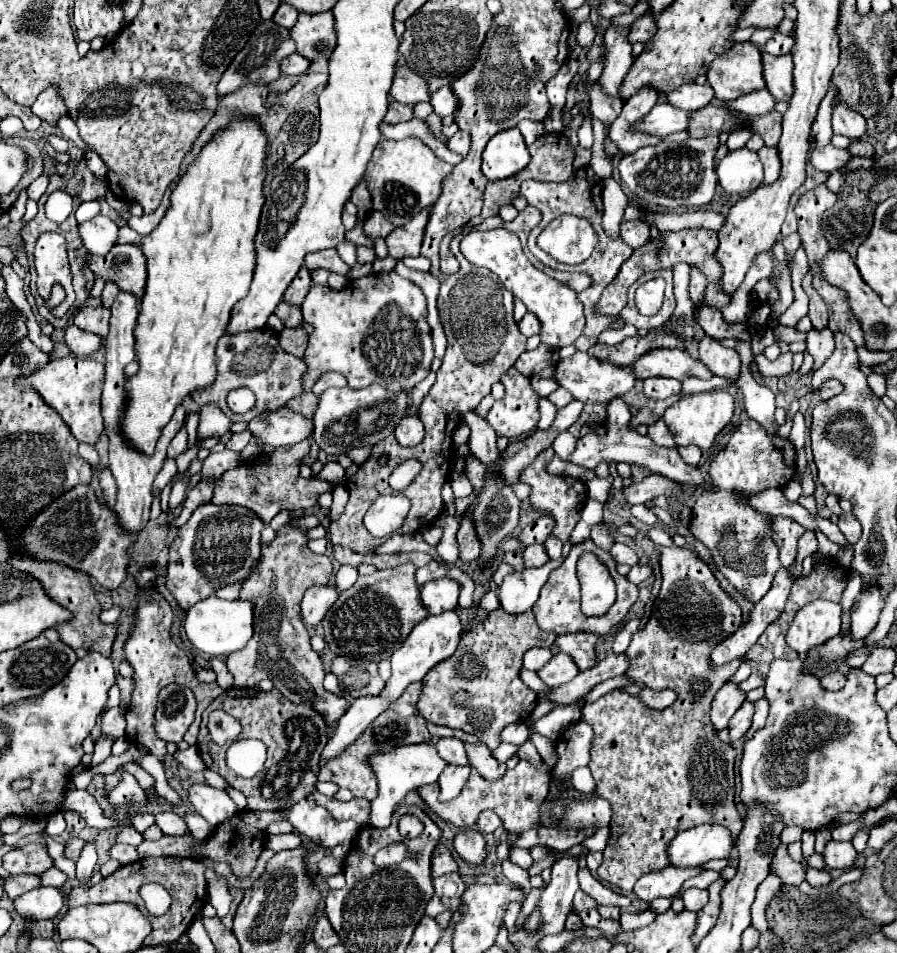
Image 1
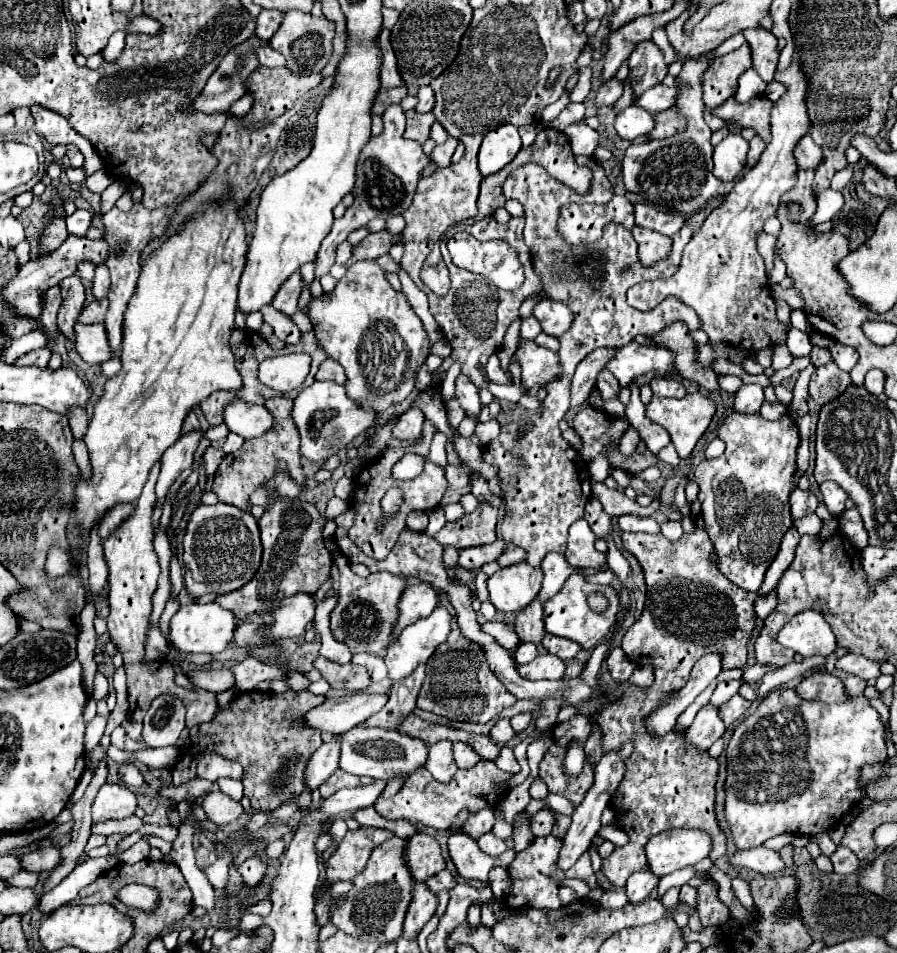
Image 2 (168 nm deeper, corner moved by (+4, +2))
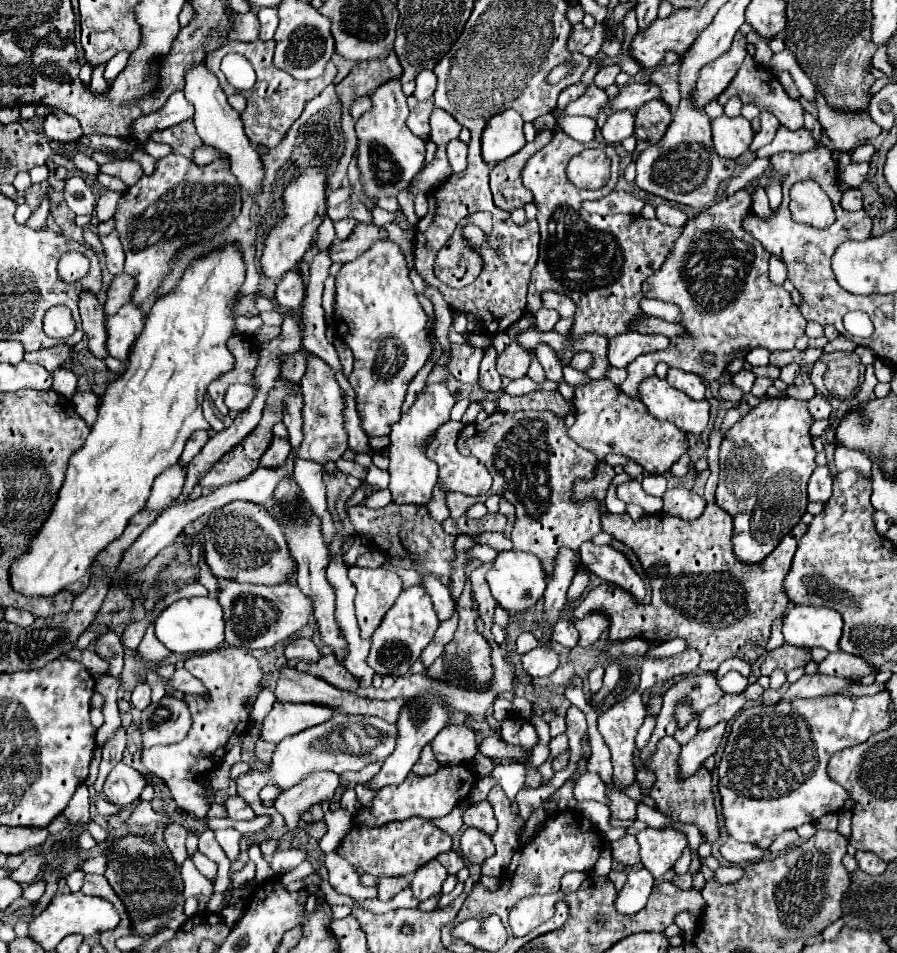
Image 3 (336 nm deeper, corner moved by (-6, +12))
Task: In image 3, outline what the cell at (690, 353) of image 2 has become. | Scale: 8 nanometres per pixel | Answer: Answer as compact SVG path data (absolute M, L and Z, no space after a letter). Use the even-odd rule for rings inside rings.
M726 384L726 386L722 386L718 394L720 394L724 400L728 400L732 406L738 406L738 404L742 402L742 398L744 398L744 392L742 392L740 388L736 388L734 384Z

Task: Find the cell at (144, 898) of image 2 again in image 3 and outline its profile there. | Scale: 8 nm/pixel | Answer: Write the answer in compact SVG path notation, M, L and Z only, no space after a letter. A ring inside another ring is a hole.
M132 832L120 836L112 848L104 852L106 856L106 880L124 902L126 912L132 922L132 934L154 934L158 930L178 930L186 922L184 914L184 882L180 866L168 856L166 846L148 842Z

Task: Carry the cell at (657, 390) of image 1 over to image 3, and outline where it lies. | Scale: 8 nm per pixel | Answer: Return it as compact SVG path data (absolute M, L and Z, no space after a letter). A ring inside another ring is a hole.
M670 368L666 380L668 380L668 384L670 384L672 388L684 392L684 394L690 396L692 400L704 400L704 398L706 398L706 396L704 396L704 392L706 392L704 382L702 382L698 376L690 374L690 372L682 372L682 370L678 370L678 368Z

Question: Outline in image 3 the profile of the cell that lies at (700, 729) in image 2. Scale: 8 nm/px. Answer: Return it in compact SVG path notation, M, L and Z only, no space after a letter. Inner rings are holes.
M716 724L708 730L700 730L692 742L682 746L682 752L678 756L678 778L690 778L706 758L710 758L724 734L726 724Z

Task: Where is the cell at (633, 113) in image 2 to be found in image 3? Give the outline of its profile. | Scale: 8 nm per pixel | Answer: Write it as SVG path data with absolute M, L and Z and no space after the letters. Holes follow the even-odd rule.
M614 112L608 116L604 126L600 128L606 144L622 142L624 138L634 134L634 116L632 112Z

